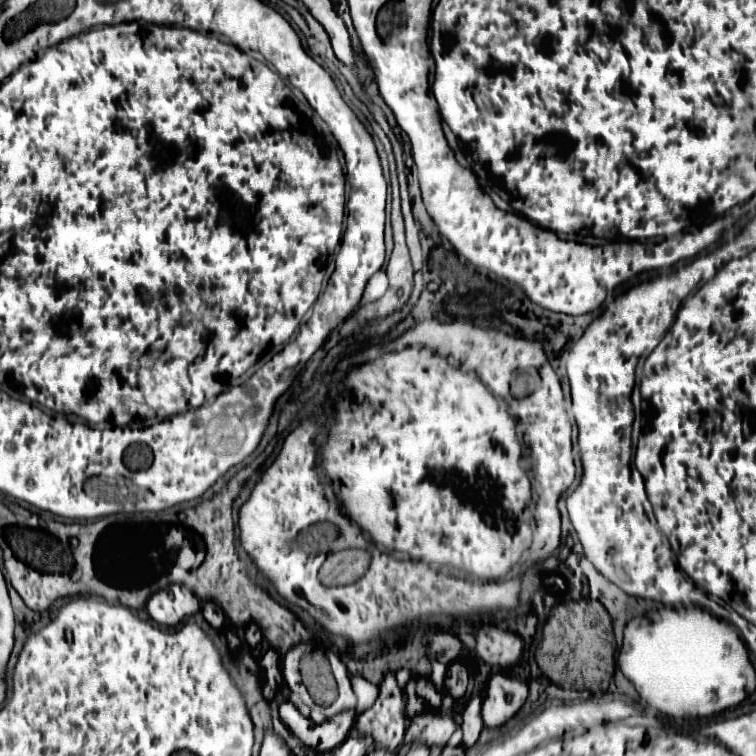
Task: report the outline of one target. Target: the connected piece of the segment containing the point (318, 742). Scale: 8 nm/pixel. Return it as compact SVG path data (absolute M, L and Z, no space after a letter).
M291 702L279 704L279 716L285 726L301 740L301 744L315 752L329 752L343 744L355 722L355 712L343 712L331 720L325 720L323 724L315 724L305 720Z

